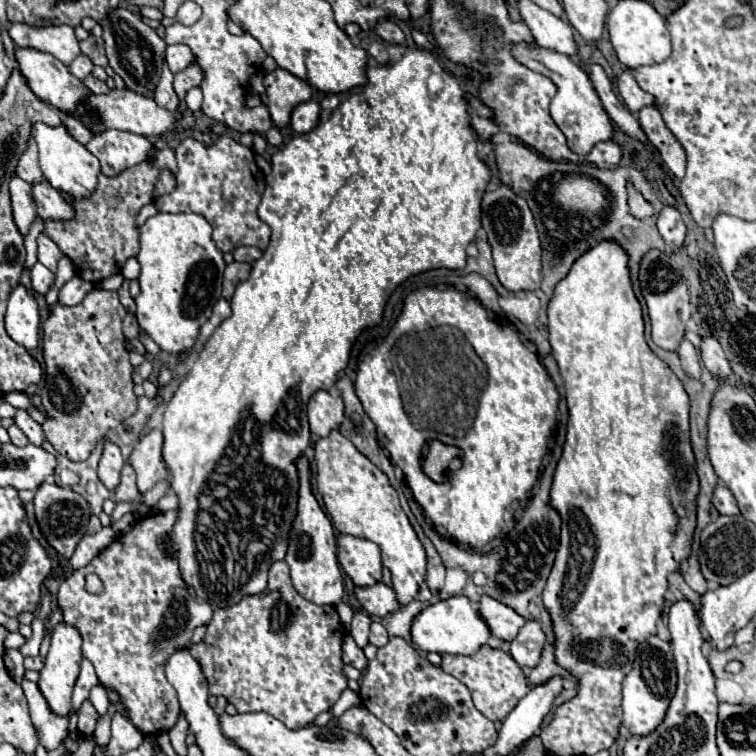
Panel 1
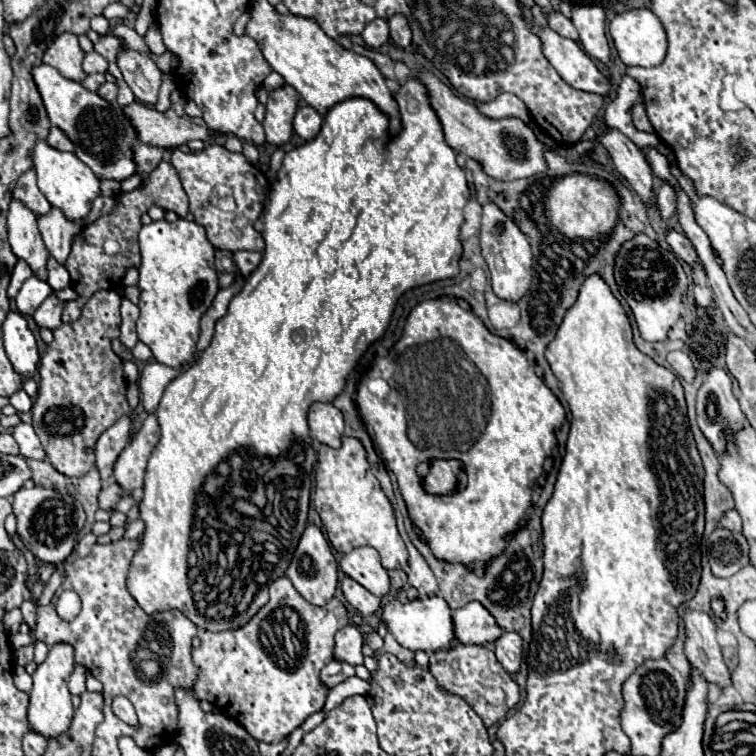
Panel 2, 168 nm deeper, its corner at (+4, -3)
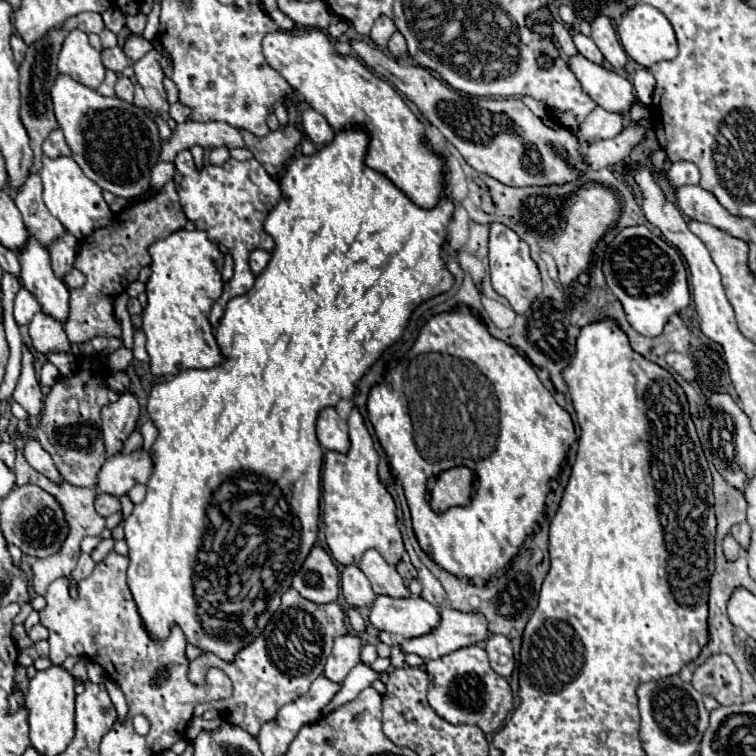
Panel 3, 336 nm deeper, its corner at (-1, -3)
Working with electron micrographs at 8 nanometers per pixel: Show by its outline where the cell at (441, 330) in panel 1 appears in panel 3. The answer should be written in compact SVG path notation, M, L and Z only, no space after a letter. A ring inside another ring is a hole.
M451 310L427 320L407 352L405 364L407 372L389 372L381 384L371 388L367 400L369 420L389 458L391 470L405 490L413 530L421 548L443 570L457 578L489 578L519 554L525 538L543 514L549 482L559 474L561 462L575 440L573 420L541 384L533 364L513 346L493 338L471 314ZM453 466L471 468L477 476L479 488L467 506L449 508L437 514L425 500L425 482L429 476Z

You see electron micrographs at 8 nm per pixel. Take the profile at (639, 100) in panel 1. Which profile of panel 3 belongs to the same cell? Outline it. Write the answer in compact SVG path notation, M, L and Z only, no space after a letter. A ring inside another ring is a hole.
M595 108L587 120L573 132L581 146L605 138L613 138L623 130L623 116L617 112L607 112L603 108Z

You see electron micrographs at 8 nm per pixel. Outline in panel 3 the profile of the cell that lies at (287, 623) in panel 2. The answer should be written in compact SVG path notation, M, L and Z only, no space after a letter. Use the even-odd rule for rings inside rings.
M289 588L281 596L281 606L271 616L265 630L251 644L247 644L247 648L241 648L231 664L219 660L211 652L205 652L199 658L191 660L191 682L203 684L203 676L209 666L221 668L233 682L233 696L197 704L193 714L201 716L205 710L215 708L225 722L237 724L249 734L257 736L259 728L267 724L267 720L275 720L283 704L307 694L311 682L323 674L323 664L331 654L333 640L341 634L347 634L347 630L347 614L337 602L315 604L311 600L305 600L299 592L295 592L295 588Z

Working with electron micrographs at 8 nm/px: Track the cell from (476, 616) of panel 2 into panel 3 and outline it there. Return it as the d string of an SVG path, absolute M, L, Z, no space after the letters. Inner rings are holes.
M445 608L441 610L441 624L433 632L403 640L401 648L407 654L413 652L425 660L431 660L483 642L487 636L487 620L483 620L481 612L459 612Z

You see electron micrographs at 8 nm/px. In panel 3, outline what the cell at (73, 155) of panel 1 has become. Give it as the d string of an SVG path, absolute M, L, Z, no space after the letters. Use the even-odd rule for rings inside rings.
M43 156L43 200L49 212L59 218L59 222L65 226L67 232L71 232L75 238L83 240L97 228L103 228L111 222L113 212L109 210L107 202L101 196L101 188L85 176L85 172L79 168L79 164L71 156L59 156L59 158L47 158Z

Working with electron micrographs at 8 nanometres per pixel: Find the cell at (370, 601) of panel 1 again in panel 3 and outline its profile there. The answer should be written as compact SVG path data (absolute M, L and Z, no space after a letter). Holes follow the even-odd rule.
M347 566L341 574L341 590L349 606L367 608L375 602L375 592L365 578L365 574L357 566Z

